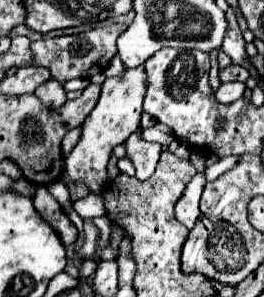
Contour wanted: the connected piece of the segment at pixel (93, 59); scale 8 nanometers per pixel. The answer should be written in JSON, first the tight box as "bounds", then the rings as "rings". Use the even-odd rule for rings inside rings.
{"bounds":[30,24,128,84],"rings":[[[110,24],[110,26],[94,28],[94,30],[88,30],[82,34],[74,34],[74,36],[36,40],[30,44],[32,64],[48,68],[52,78],[56,78],[60,84],[64,84],[72,78],[90,78],[108,68],[112,56],[116,54],[116,40],[126,28],[128,28],[126,24]]]}

